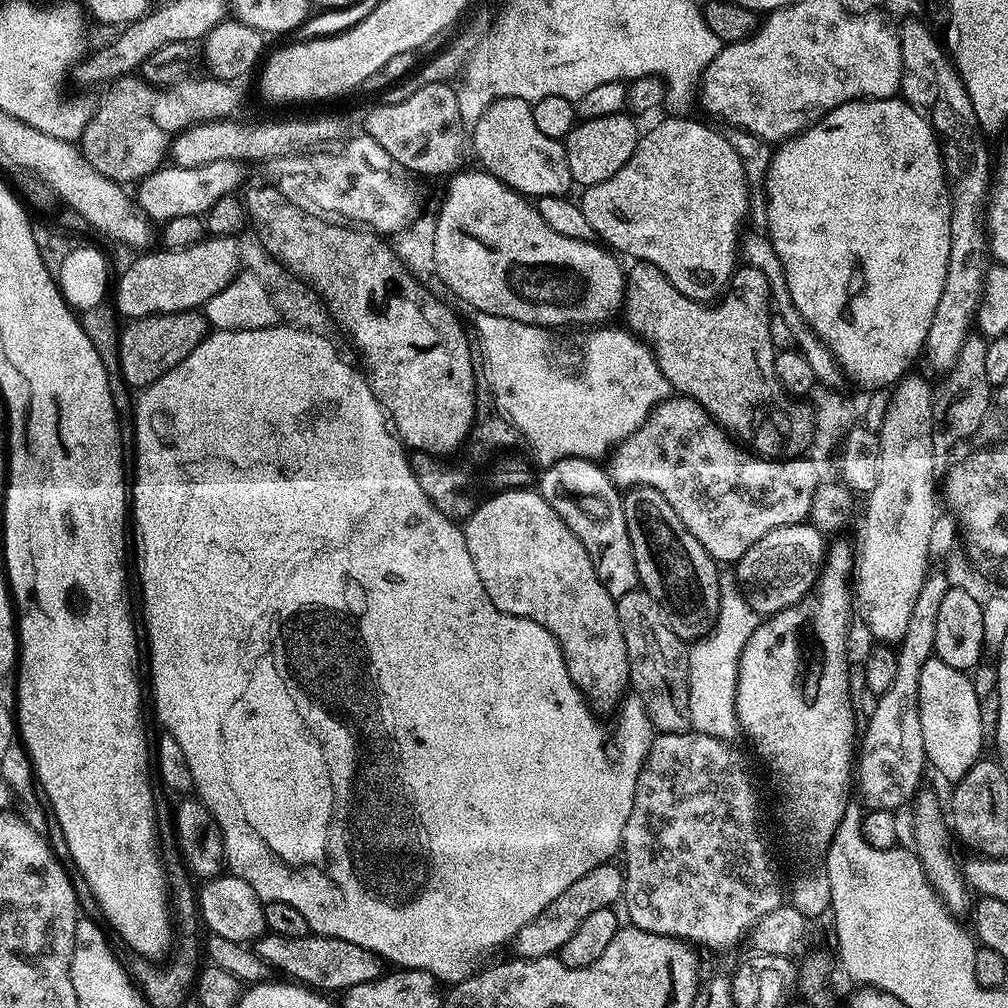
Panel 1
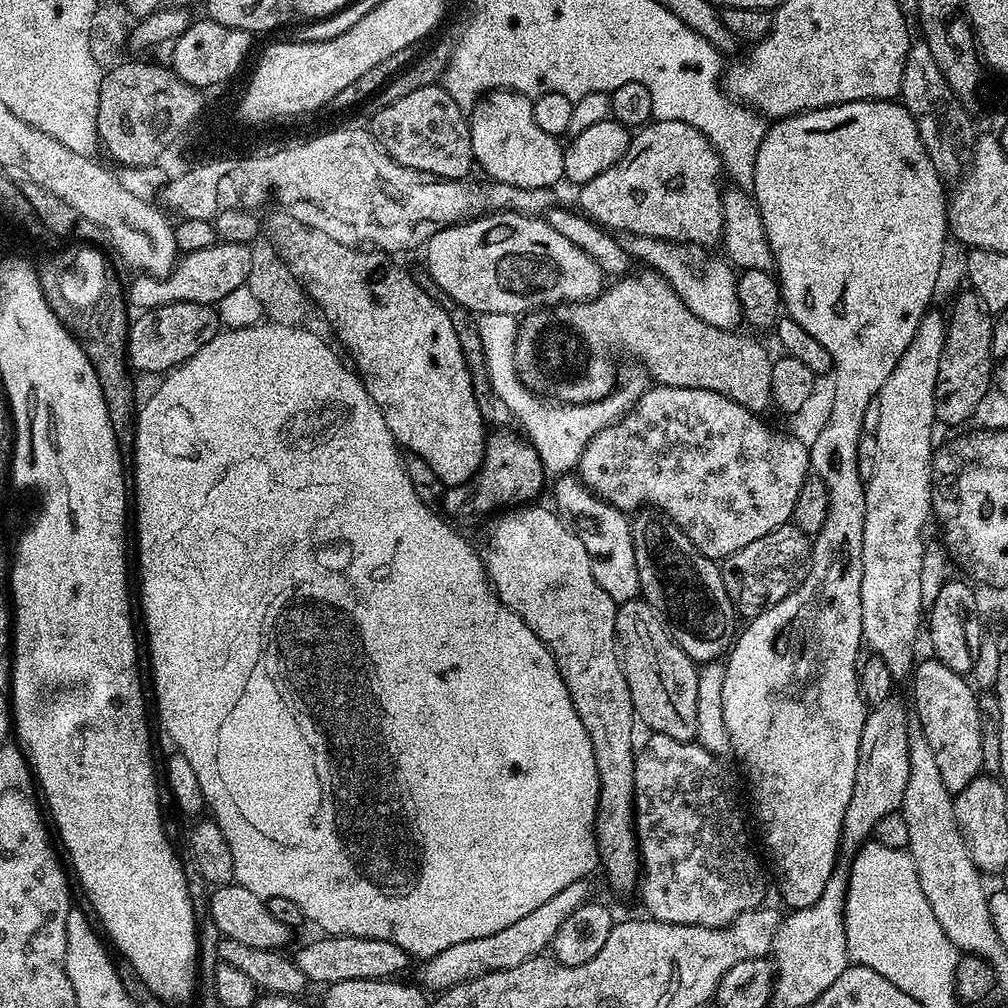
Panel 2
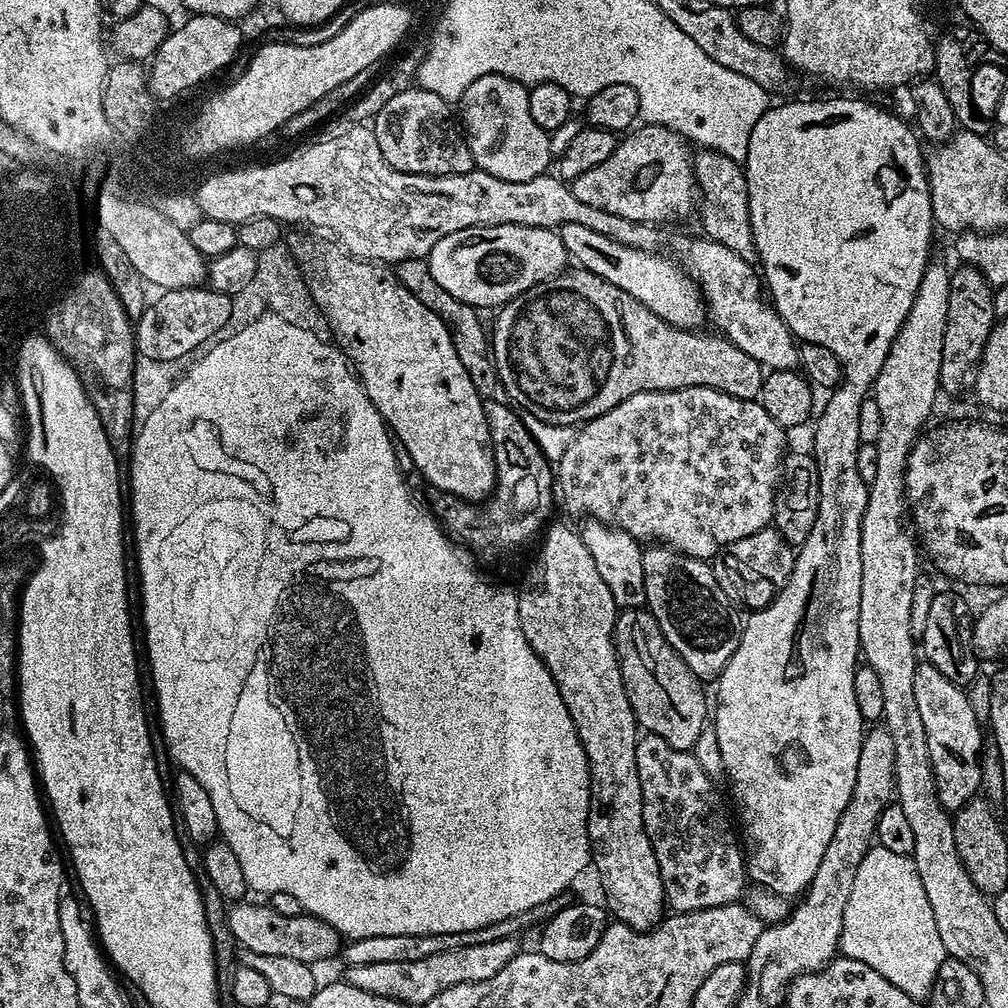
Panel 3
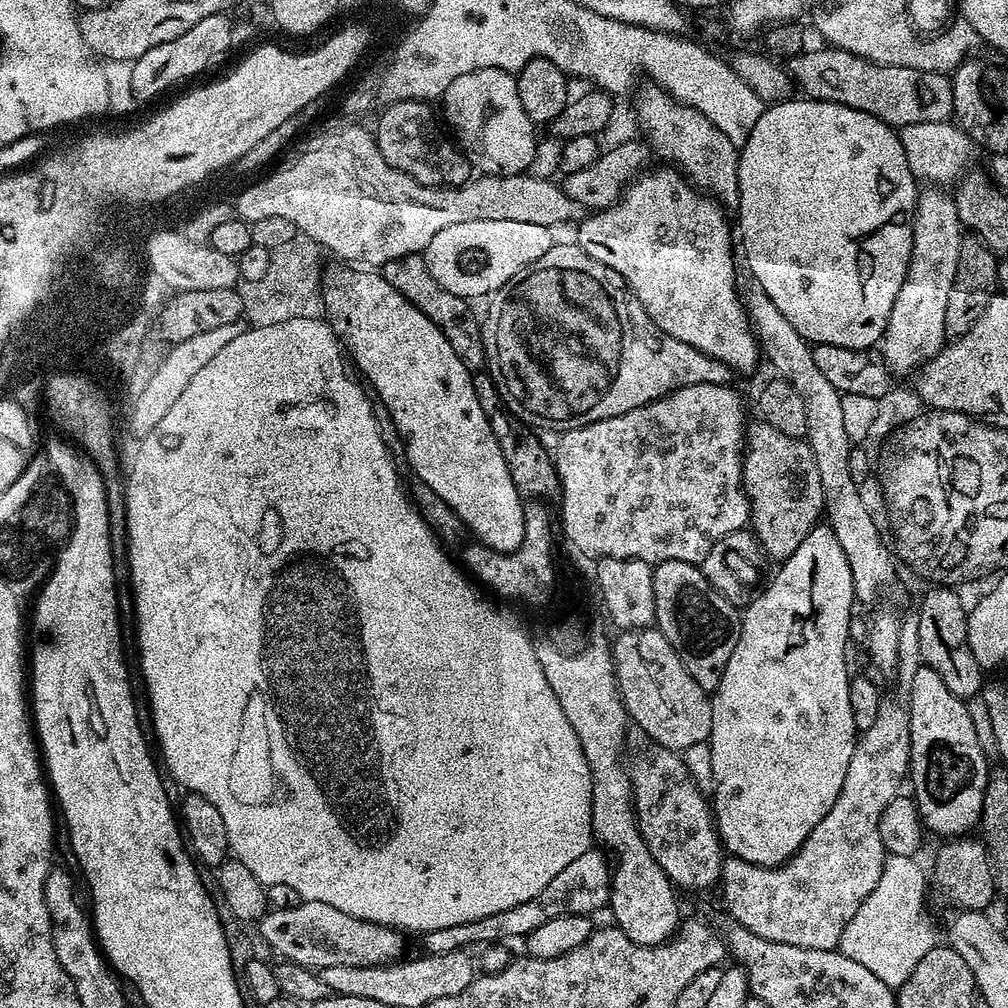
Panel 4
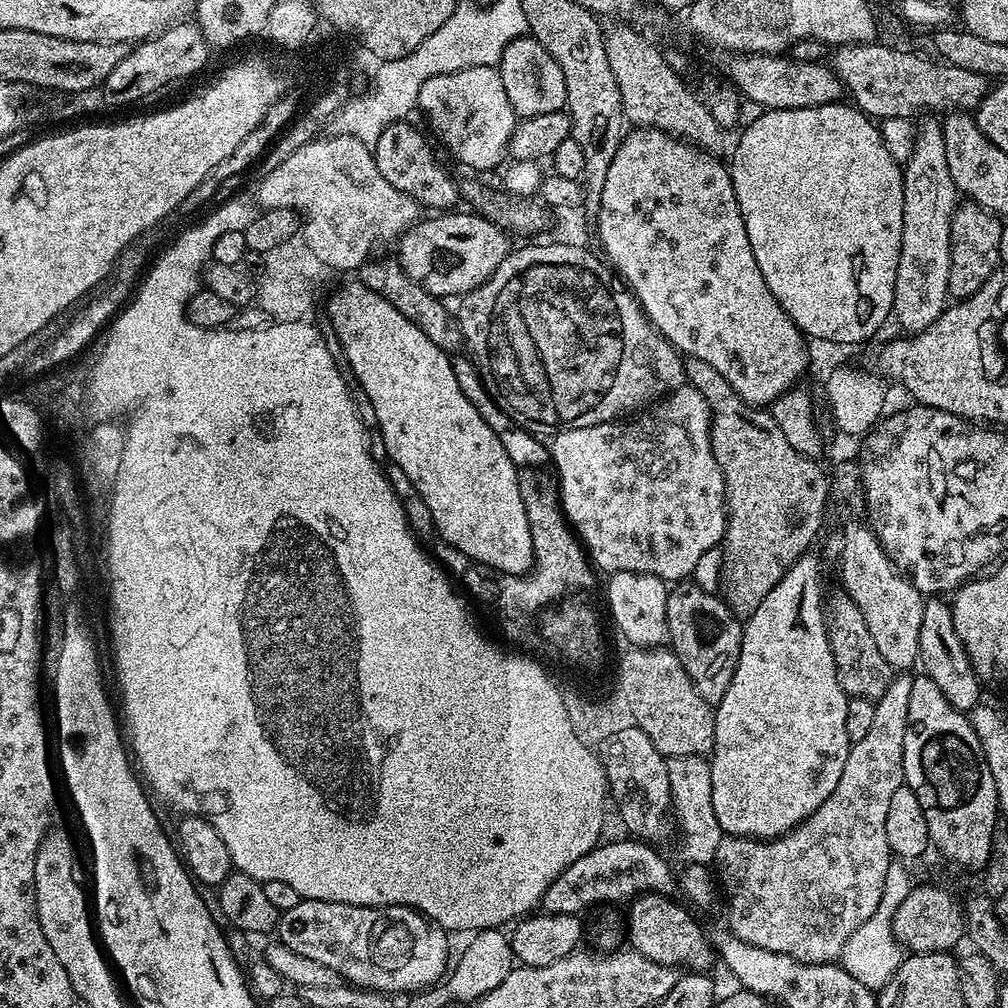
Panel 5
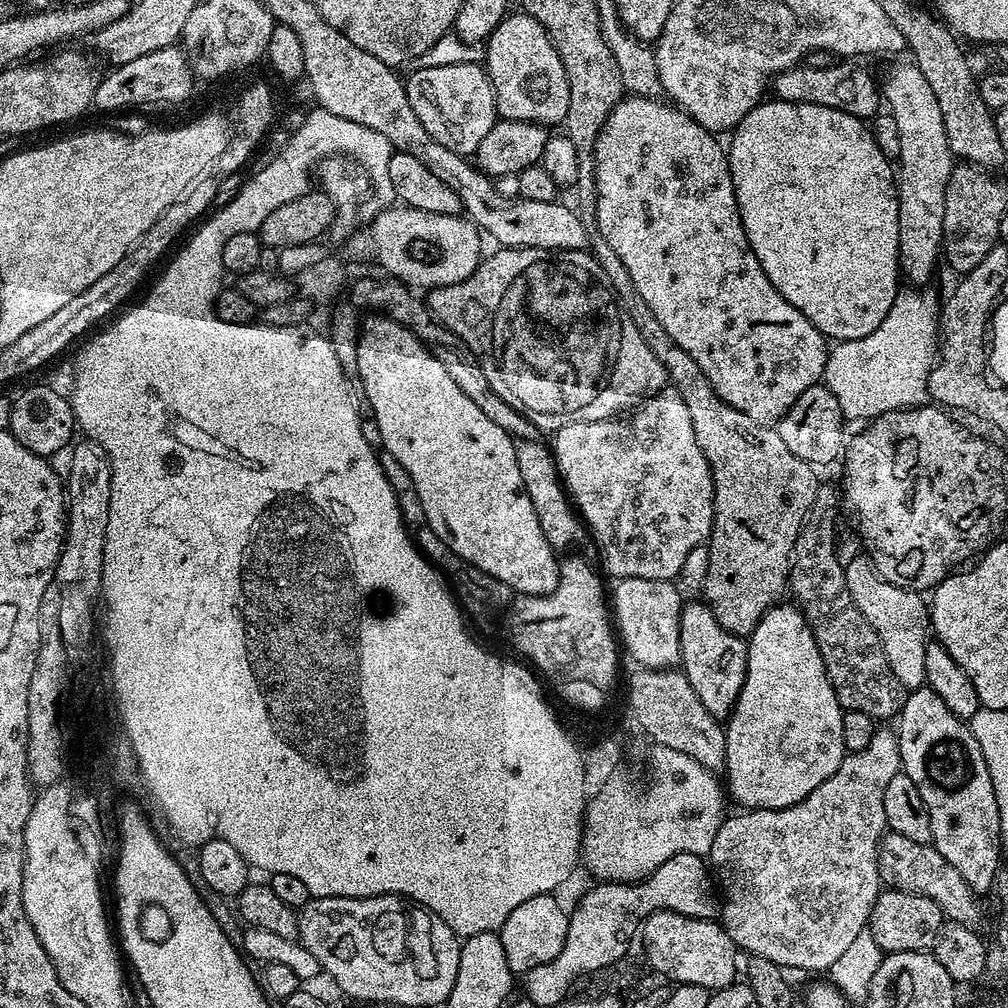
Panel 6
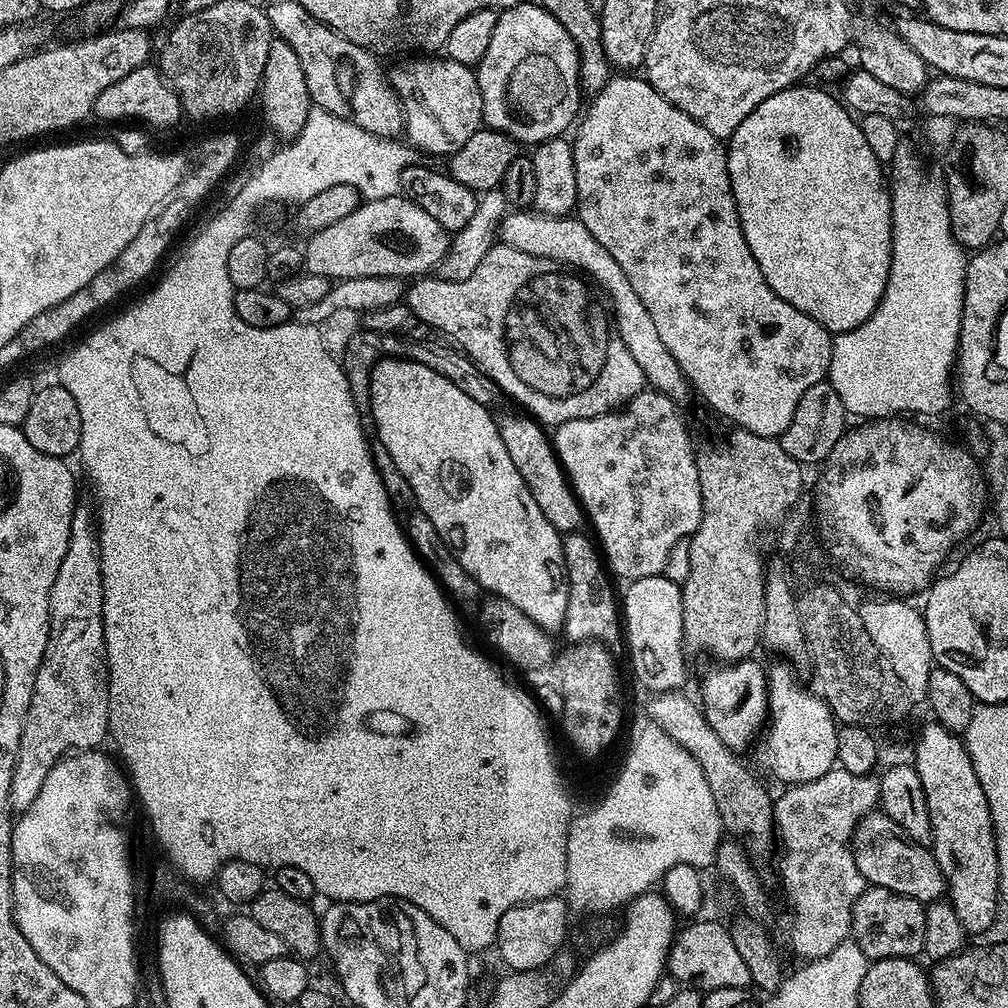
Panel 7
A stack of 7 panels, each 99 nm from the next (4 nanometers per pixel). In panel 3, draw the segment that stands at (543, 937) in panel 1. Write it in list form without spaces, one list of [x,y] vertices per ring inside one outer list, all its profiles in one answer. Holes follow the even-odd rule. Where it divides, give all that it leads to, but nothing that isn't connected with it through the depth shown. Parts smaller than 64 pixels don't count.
[[[513,937],[499,938],[494,942],[482,945],[462,946],[461,949],[445,950],[433,954],[422,961],[414,962],[372,962],[370,966],[347,967],[345,983],[357,986],[370,994],[378,994],[382,998],[394,998],[406,1006],[423,1006],[434,998],[434,994],[442,994],[442,990],[450,990],[450,986],[462,986],[482,982],[486,978],[494,978],[506,962],[518,955],[517,941]]]

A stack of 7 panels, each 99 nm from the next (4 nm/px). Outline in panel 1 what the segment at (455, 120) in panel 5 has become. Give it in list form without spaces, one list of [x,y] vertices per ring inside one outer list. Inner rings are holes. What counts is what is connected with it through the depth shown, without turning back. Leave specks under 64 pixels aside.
[[[502,98],[495,100],[482,114],[482,118],[476,120],[470,130],[470,148],[476,151],[480,159],[479,167],[498,178],[508,188],[529,198],[541,196],[563,196],[567,197],[574,181],[570,174],[570,162],[566,162],[566,150],[561,141],[554,138],[546,138],[541,134],[538,125],[534,122],[532,104],[522,98]]]

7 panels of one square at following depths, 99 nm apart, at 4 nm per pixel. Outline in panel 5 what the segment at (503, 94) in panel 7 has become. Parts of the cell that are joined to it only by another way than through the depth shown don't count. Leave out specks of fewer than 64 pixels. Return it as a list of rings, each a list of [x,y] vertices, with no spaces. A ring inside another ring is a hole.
[[[531,34],[522,35],[514,42],[510,42],[510,46],[506,46],[498,71],[504,85],[508,88],[508,97],[517,117],[527,118],[559,112],[567,105],[566,78],[558,62]]]

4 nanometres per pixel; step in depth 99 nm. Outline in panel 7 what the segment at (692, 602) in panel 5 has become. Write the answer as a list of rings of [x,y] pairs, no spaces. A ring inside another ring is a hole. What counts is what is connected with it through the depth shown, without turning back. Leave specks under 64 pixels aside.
[[[756,658],[720,662],[715,666],[717,668],[712,668],[705,674],[704,685],[700,688],[698,700],[704,709],[706,722],[710,722],[710,730],[714,730],[714,734],[718,734],[718,738],[722,738],[722,742],[726,742],[728,748],[740,754],[756,735],[756,739],[761,735],[768,720],[768,673],[765,665],[760,665]]]

